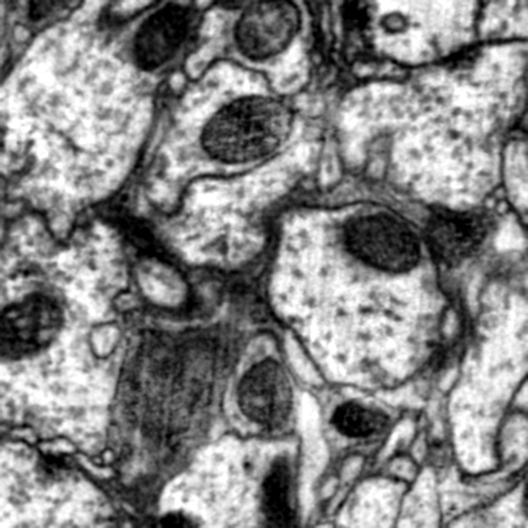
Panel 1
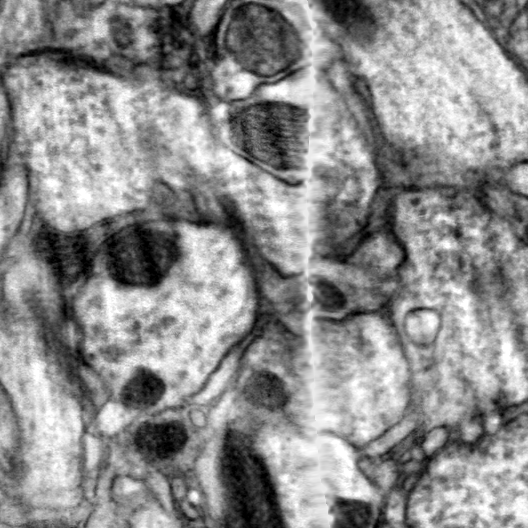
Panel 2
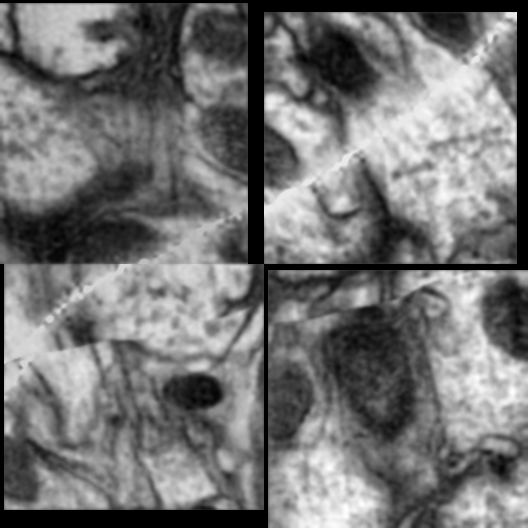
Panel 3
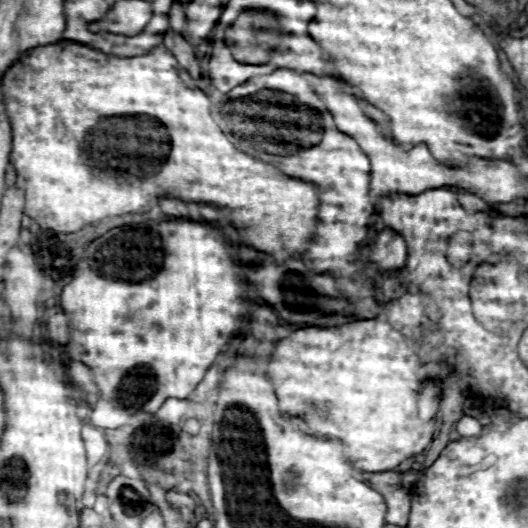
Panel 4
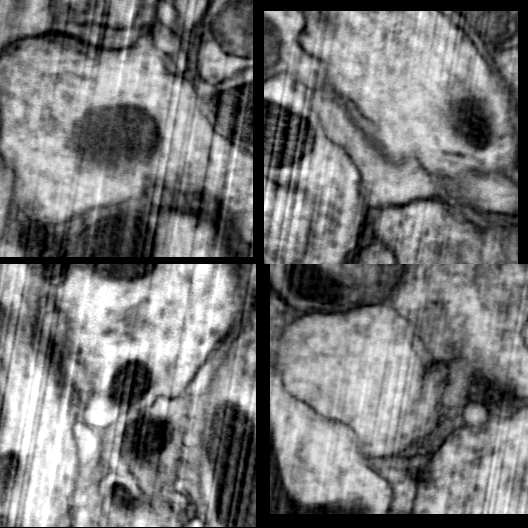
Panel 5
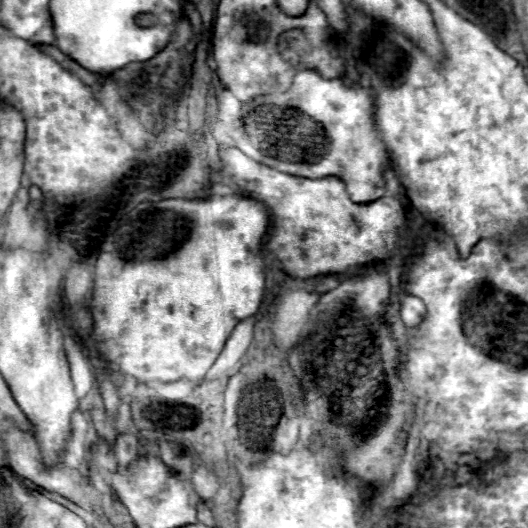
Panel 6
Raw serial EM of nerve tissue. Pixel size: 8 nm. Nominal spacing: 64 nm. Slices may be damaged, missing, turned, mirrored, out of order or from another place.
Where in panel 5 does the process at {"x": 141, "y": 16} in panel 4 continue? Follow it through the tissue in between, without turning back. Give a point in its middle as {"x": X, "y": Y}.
{"x": 117, "y": 10}

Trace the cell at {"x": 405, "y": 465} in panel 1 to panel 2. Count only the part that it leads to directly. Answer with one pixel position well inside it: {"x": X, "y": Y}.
{"x": 129, "y": 493}

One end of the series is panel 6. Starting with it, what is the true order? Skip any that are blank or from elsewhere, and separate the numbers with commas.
6, 3, 1, 2, 5, 4

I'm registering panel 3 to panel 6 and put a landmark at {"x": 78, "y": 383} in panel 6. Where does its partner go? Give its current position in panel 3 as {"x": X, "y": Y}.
{"x": 101, "y": 357}

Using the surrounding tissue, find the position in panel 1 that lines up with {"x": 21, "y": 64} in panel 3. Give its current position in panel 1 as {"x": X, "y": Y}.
{"x": 469, "y": 54}

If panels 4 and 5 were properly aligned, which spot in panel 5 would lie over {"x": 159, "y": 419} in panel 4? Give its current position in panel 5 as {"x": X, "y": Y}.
{"x": 151, "y": 417}

